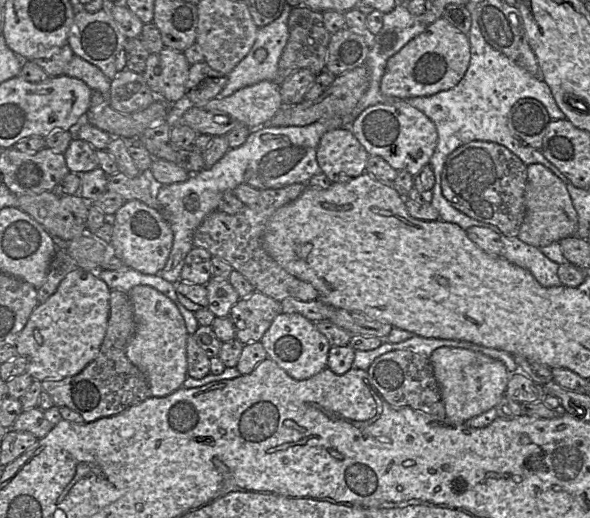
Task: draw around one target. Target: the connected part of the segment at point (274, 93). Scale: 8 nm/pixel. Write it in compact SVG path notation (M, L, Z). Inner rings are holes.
M264 80L241 88L228 97L215 97L201 108L225 113L252 130L268 126L282 105L280 85Z

